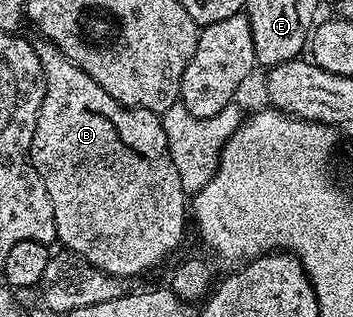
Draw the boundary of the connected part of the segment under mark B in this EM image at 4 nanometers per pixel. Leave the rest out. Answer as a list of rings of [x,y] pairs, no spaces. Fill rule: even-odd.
[[[42,42],[37,45],[40,66],[44,74],[46,89],[40,106],[40,114],[36,118],[36,134],[32,134],[32,146],[30,147],[30,165],[40,174],[40,182],[44,182],[44,190],[48,190],[48,198],[52,202],[52,214],[56,222],[56,240],[65,251],[86,260],[94,268],[106,272],[110,276],[119,278],[131,278],[130,276],[142,276],[150,272],[161,260],[166,260],[178,248],[178,243],[185,234],[185,224],[188,224],[188,193],[182,188],[180,177],[176,172],[172,155],[166,148],[164,126],[162,117],[157,112],[149,112],[143,108],[125,108],[116,98],[112,98],[80,66],[70,61],[54,44]]]

